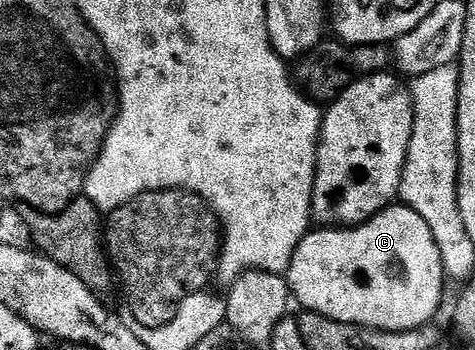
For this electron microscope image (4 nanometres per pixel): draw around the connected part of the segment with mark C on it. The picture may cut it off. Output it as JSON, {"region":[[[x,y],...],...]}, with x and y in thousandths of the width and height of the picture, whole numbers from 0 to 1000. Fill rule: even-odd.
{"region":[[[825,583],[756,646],[663,654],[638,677],[634,697],[625,697],[600,786],[619,860],[629,860],[640,889],[737,931],[819,949],[878,943],[909,917],[907,906],[933,863],[937,786],[920,686],[912,686],[903,640],[895,640],[878,606],[846,583]]]}

